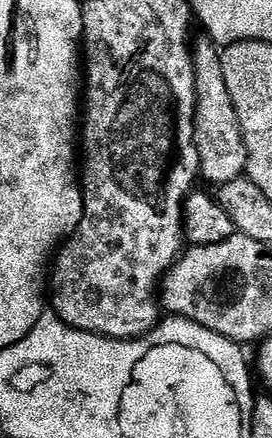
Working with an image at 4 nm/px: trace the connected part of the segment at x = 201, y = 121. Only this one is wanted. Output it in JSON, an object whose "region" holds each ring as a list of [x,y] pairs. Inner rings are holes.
{"region":[[[209,37],[195,41],[192,46],[194,55],[194,83],[196,84],[196,112],[194,113],[194,139],[200,152],[200,174],[207,178],[214,188],[228,184],[232,180],[246,174],[248,152],[244,144],[244,136],[240,128],[240,120],[236,116],[236,108],[232,104],[232,96],[228,96],[228,83],[224,81],[224,68],[219,47]]]}

